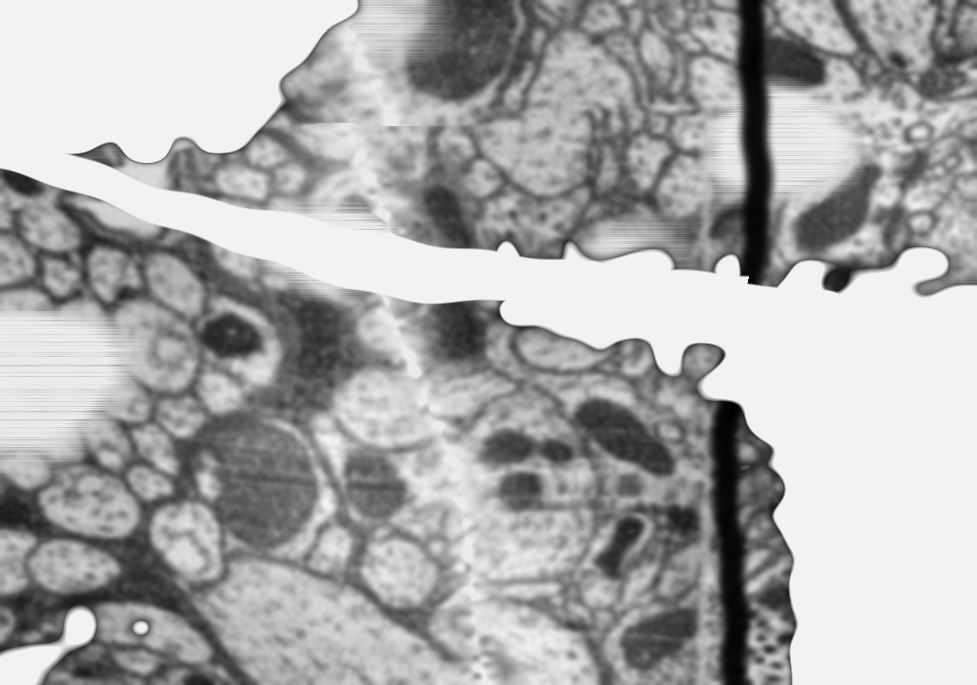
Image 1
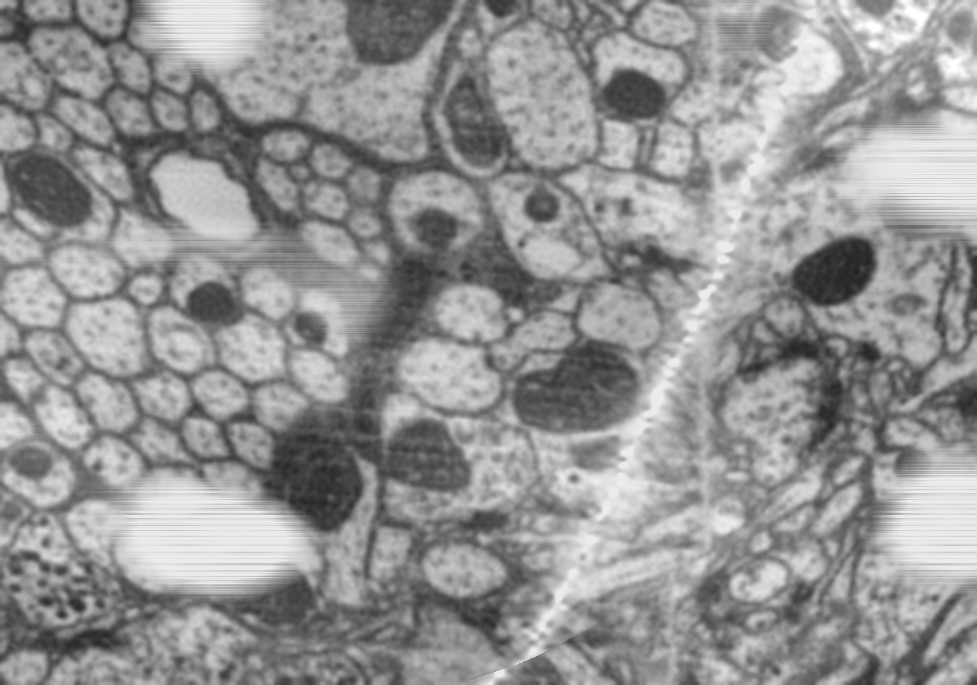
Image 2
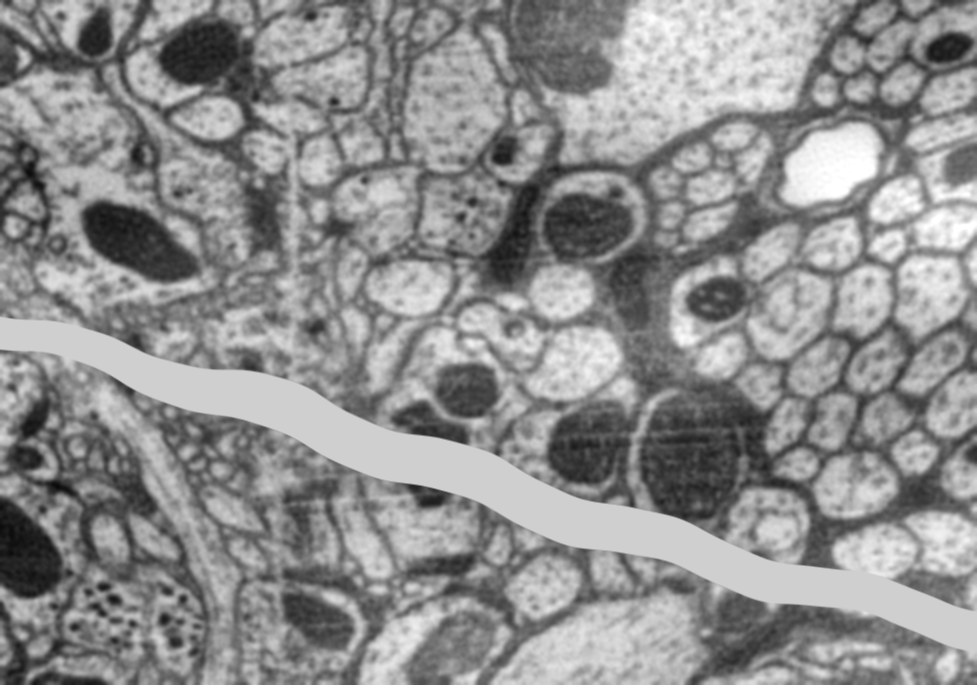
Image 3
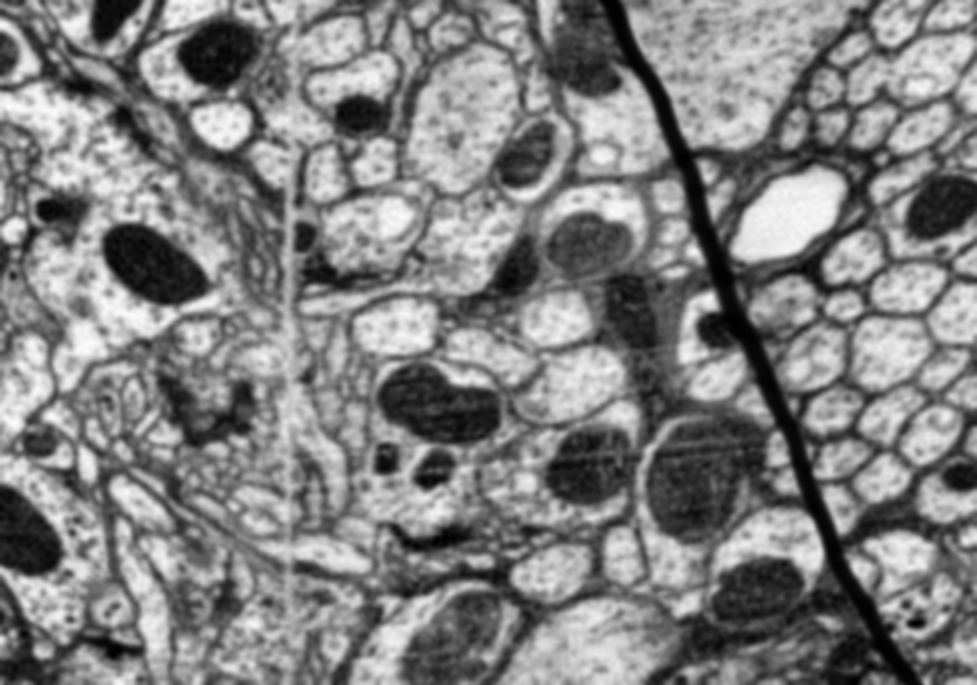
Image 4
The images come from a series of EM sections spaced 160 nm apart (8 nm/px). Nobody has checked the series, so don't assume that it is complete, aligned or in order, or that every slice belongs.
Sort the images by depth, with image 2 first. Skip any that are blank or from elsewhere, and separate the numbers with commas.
2, 4, 3, 1

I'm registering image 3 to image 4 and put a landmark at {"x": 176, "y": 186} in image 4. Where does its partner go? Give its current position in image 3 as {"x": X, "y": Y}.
{"x": 176, "y": 175}

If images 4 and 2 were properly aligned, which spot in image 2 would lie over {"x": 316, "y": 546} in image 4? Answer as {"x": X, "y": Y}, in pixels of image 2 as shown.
{"x": 678, "y": 549}

